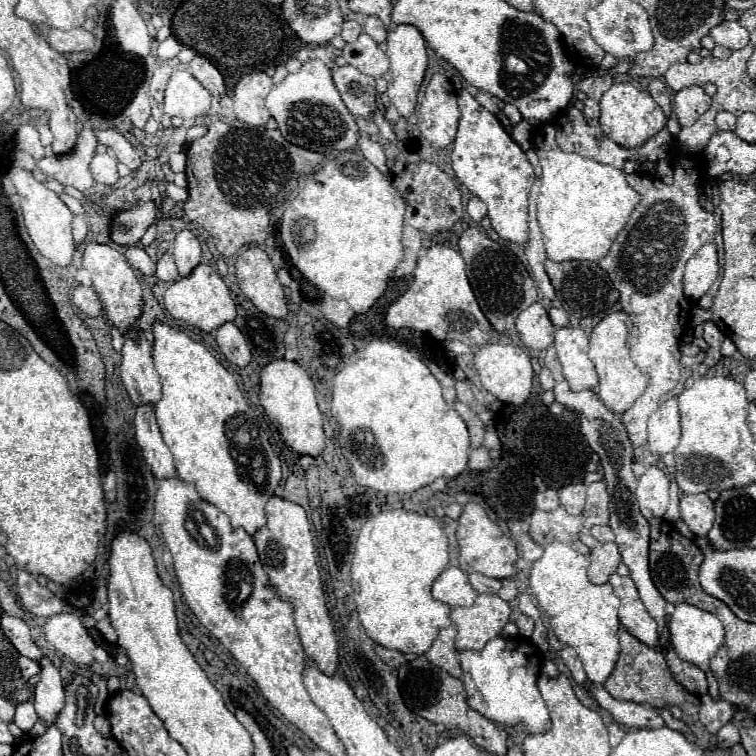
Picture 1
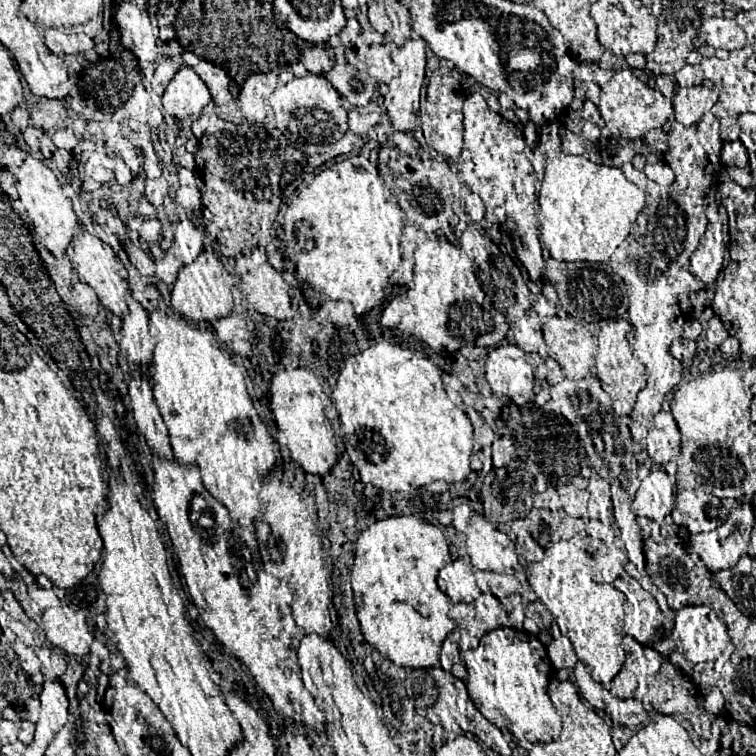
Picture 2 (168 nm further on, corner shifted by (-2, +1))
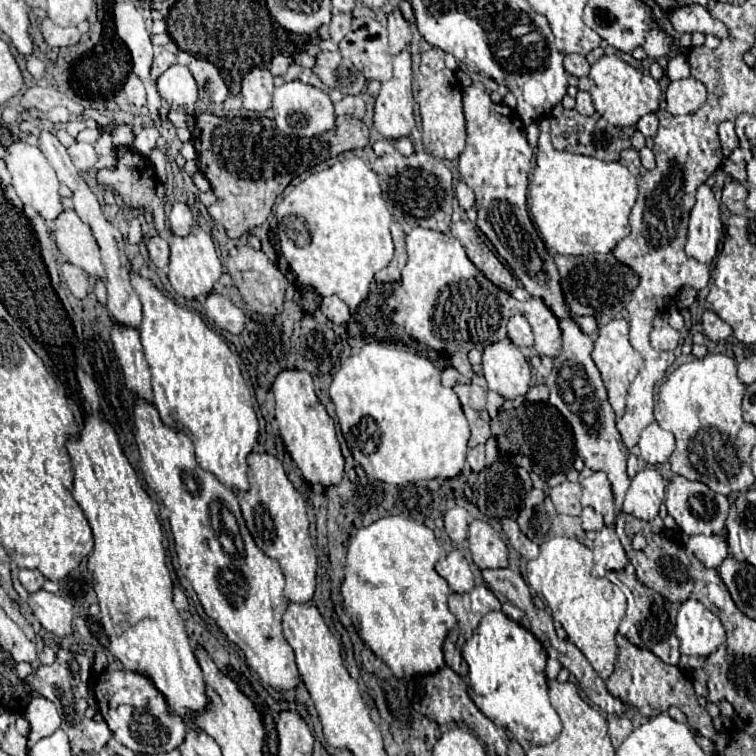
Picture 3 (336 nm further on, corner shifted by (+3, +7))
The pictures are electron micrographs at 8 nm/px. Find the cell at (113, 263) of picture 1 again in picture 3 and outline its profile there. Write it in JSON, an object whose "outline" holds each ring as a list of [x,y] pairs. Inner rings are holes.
{"outline":[[[63,210],[53,220],[53,240],[63,254],[63,258],[79,268],[83,268],[87,274],[101,276],[105,280],[103,262],[99,256],[99,246],[89,230],[87,224],[81,222],[81,218],[75,214],[75,210]]]}

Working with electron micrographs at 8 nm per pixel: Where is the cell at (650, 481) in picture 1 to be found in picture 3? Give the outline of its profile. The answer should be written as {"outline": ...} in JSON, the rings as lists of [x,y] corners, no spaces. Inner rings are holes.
{"outline":[[[645,468],[637,472],[625,494],[621,510],[639,518],[653,520],[659,514],[659,506],[665,498],[665,482],[655,468]]]}

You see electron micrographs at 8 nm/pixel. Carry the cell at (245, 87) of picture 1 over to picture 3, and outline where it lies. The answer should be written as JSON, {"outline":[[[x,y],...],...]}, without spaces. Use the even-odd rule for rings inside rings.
{"outline":[[[255,68],[243,76],[241,88],[243,108],[253,112],[267,112],[273,98],[273,76],[267,68]]]}

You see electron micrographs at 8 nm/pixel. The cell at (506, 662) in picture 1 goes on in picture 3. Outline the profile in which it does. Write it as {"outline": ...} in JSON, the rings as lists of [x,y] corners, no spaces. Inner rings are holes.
{"outline":[[[501,610],[489,612],[465,642],[463,658],[469,664],[471,700],[487,714],[487,718],[511,732],[510,735],[522,746],[525,741],[549,744],[559,736],[561,720],[549,702],[545,676],[547,652],[531,630],[511,620]]]}

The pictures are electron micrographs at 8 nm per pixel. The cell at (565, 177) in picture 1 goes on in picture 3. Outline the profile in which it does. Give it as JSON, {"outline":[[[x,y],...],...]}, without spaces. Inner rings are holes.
{"outline":[[[539,120],[539,148],[537,148],[537,166],[529,180],[529,210],[535,218],[535,226],[543,238],[543,242],[559,254],[607,254],[611,252],[625,236],[629,236],[631,228],[627,216],[637,198],[637,180],[621,162],[603,162],[591,156],[559,152],[551,146],[549,138],[549,120]]]}

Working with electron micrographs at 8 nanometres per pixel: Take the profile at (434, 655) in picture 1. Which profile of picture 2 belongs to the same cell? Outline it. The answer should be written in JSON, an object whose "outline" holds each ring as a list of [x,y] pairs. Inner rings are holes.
{"outline":[[[454,630],[452,634],[446,636],[446,640],[442,642],[440,646],[440,656],[438,656],[438,664],[442,666],[444,672],[460,678],[460,680],[466,680],[466,672],[464,672],[464,666],[458,658],[460,654],[460,646],[458,646],[458,630]]]}

